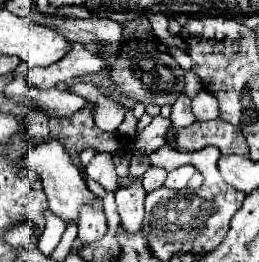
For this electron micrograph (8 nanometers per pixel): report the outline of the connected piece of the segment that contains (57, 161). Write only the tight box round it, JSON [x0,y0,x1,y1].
[20,140,96,220]

